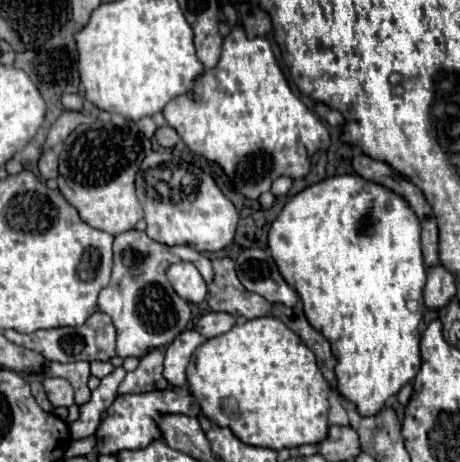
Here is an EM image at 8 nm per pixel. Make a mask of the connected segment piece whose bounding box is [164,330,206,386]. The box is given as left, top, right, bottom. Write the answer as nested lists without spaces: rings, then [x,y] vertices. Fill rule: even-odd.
[[[186,330],[166,348],[166,362],[164,362],[164,378],[172,386],[184,386],[186,384],[186,366],[192,356],[192,352],[204,342],[206,338],[200,336],[196,330]]]

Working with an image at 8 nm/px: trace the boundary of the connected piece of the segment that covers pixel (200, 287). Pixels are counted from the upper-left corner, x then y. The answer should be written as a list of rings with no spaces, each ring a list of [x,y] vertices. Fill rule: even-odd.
[[[190,262],[172,264],[168,268],[168,280],[170,280],[172,288],[176,290],[176,294],[186,302],[200,304],[200,302],[204,302],[204,298],[208,294],[208,286],[206,286],[202,274]]]

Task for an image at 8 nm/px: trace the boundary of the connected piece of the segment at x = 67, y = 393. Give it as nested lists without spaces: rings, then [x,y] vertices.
[[[44,378],[44,390],[52,406],[72,406],[74,390],[66,378]]]

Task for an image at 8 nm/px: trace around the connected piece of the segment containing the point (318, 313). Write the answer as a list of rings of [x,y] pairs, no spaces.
[[[352,174],[332,176],[328,180],[322,180],[310,188],[302,190],[284,206],[284,210],[278,214],[278,218],[272,222],[272,226],[268,230],[268,248],[272,252],[272,258],[276,260],[280,274],[284,276],[286,284],[298,292],[300,300],[304,304],[306,320],[330,342],[332,356],[336,358],[334,374],[336,374],[336,382],[338,382],[338,394],[342,398],[346,398],[348,402],[352,402],[360,416],[376,416],[386,406],[390,396],[396,396],[402,386],[406,386],[414,380],[414,376],[418,374],[420,364],[422,364],[420,346],[418,346],[418,340],[420,340],[418,326],[420,326],[422,312],[424,312],[422,290],[426,284],[426,268],[424,268],[424,258],[422,258],[422,250],[420,250],[420,224],[418,224],[414,212],[408,208],[408,204],[404,204],[404,198],[396,196],[394,192],[388,192],[388,188],[380,188],[380,184],[372,184],[372,182],[364,180],[362,176],[352,176]]]

